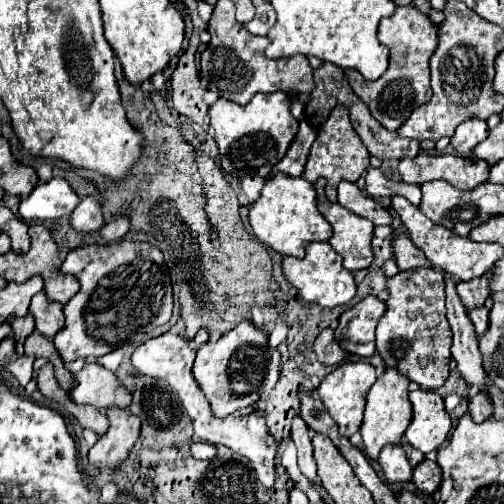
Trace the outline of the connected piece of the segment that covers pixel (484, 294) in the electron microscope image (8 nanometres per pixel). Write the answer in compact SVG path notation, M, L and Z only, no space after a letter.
M492 271L484 273L484 277L478 277L478 279L470 279L466 283L456 283L456 291L458 291L458 297L462 299L462 305L468 309L476 309L476 307L482 307L484 301L490 297L490 281L492 281Z

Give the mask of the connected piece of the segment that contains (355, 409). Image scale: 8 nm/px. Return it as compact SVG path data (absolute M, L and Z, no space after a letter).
M356 361L356 363L344 363L340 367L336 367L332 373L328 373L322 383L318 385L318 395L322 399L322 403L326 405L326 411L330 413L330 417L336 421L336 425L340 427L340 433L344 437L354 435L360 425L362 425L362 417L364 417L364 405L366 405L366 393L368 389L374 385L376 381L376 373L374 367L368 361Z

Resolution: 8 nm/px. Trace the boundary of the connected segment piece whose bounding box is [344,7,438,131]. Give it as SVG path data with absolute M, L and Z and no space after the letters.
M398 7L392 17L380 21L378 39L390 49L390 65L386 73L376 81L366 81L358 71L344 71L344 75L354 93L358 93L358 97L368 105L374 119L386 129L396 131L406 117L410 117L414 107L420 107L432 97L428 61L438 45L436 25L430 23L416 7Z

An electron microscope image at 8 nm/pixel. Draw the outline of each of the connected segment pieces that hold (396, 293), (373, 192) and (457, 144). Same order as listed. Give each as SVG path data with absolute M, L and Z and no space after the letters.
M418 267L410 271L400 271L394 277L386 279L388 299L386 313L380 317L376 327L376 353L382 357L386 367L398 369L404 377L418 383L424 389L438 389L446 383L450 373L450 323L446 321L444 307L444 275L432 267Z
M368 169L366 173L366 193L370 197L394 197L402 195L406 197L412 205L420 203L420 185L410 185L404 181L392 181L388 179L380 169Z
M470 119L464 121L462 125L458 125L456 133L450 139L450 145L462 153L464 157L488 135L488 125L486 121L478 121L478 119Z

